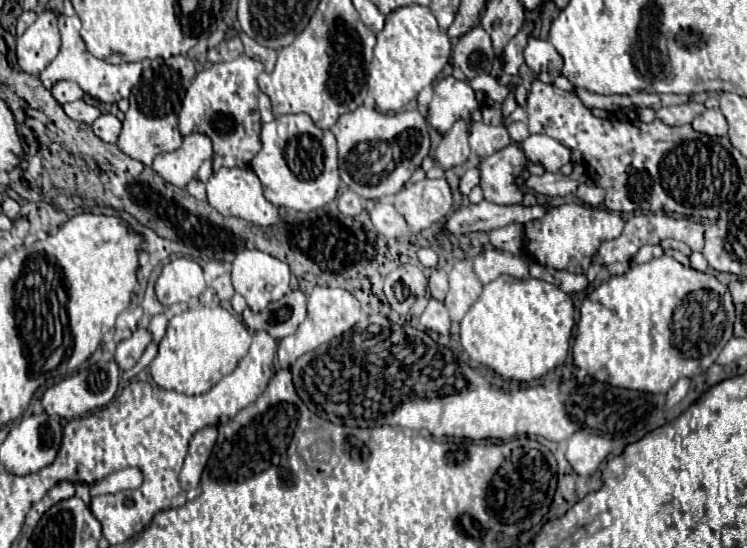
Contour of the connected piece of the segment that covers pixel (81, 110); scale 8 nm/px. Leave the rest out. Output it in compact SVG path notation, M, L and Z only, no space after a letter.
M83 99L73 101L73 103L65 103L65 105L63 105L63 111L65 111L71 119L81 121L81 123L89 123L89 125L101 115L101 111L99 111L97 107L85 103Z

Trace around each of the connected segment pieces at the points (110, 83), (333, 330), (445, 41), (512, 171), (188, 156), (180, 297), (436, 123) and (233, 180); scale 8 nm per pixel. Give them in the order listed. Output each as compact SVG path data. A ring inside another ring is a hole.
M59 15L59 31L61 31L61 49L59 49L59 55L47 65L45 71L39 73L39 79L41 83L51 89L55 85L55 81L61 81L61 79L69 79L69 81L75 81L89 97L101 101L101 103L117 103L119 99L127 99L129 97L129 91L135 83L139 83L141 79L141 63L119 63L119 65L113 65L113 63L107 63L107 61L101 61L97 57L93 57L87 49L85 49L85 43L79 35L79 29L81 29L81 21L77 15L73 17L65 17L65 15Z
M315 287L307 297L307 319L299 325L299 329L285 337L279 345L279 365L291 367L297 357L301 357L307 351L315 351L319 345L331 341L333 337L343 335L347 329L351 329L361 317L361 305L359 301L345 289L331 289L331 287Z
M407 5L389 13L383 31L377 33L375 57L371 61L367 81L377 107L385 113L403 109L417 97L423 87L433 85L433 81L439 77L441 69L449 61L449 55L451 41L447 33L439 29L429 7Z
M509 145L495 155L481 159L477 165L481 173L481 189L487 201L497 205L521 203L523 193L517 189L517 177L523 173L527 157L519 145Z
M191 133L183 137L183 145L173 153L157 155L151 163L151 169L175 187L185 187L195 179L201 163L213 153L211 139L201 133Z
M175 259L167 263L155 283L155 295L161 305L169 307L173 303L189 303L205 291L203 269L191 259Z
M443 77L433 87L433 99L427 109L427 125L445 135L455 121L469 119L473 111L481 109L475 91L455 77Z
M225 167L219 169L207 181L207 199L209 199L209 205L215 207L221 215L241 217L241 219L245 219L257 227L277 225L281 221L279 209L265 199L261 181L251 169L225 169Z

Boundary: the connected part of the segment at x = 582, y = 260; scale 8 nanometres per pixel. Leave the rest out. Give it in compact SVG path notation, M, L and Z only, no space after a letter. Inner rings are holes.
M565 203L549 209L541 219L525 225L525 249L541 265L553 269L567 269L571 273L587 273L593 253L603 241L619 237L623 231L623 219L619 213L607 209L593 208L577 203Z

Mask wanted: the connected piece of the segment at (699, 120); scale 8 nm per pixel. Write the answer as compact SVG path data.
M705 109L701 115L697 115L691 123L691 127L699 133L711 135L711 137L723 137L727 135L727 121L719 109Z

